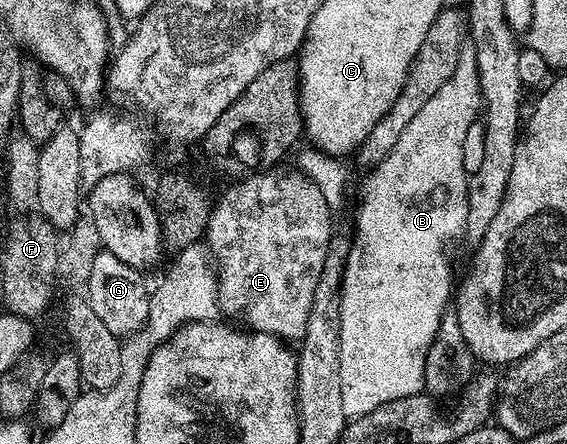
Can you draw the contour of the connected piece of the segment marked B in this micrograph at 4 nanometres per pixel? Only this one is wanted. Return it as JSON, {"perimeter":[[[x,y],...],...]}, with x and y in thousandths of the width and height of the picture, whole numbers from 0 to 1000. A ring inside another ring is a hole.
{"perimeter":[[[815,126],[808,135],[808,153],[801,153],[801,171],[751,225],[751,236],[732,257],[730,270],[716,279],[709,306],[679,356],[647,385],[649,403],[635,428],[635,466],[628,473],[628,529],[617,543],[614,581],[607,590],[607,631],[600,637],[600,791],[596,793],[596,838],[603,847],[603,919],[616,944],[637,941],[642,932],[660,928],[674,910],[688,910],[695,901],[709,901],[725,887],[743,885],[748,858],[748,822],[751,793],[765,766],[772,730],[787,703],[787,680],[801,658],[801,626],[797,608],[790,601],[790,572],[783,561],[795,536],[810,538],[818,523],[822,505],[822,468],[825,466],[825,405],[827,376],[818,376],[818,318],[825,311],[825,291],[832,273],[841,273],[848,255],[847,191],[843,189],[843,153],[840,133],[832,126]]]}

